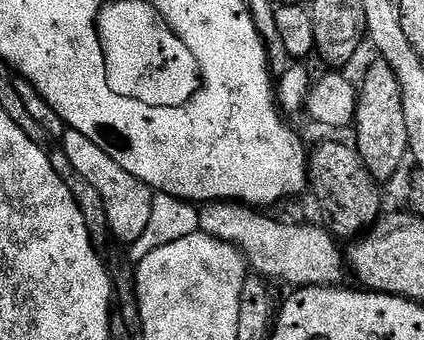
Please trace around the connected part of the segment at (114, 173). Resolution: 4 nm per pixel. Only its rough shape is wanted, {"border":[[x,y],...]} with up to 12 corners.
{"border":[[66,130],[68,162],[96,186],[113,239],[134,244],[155,193],[92,138]]}

